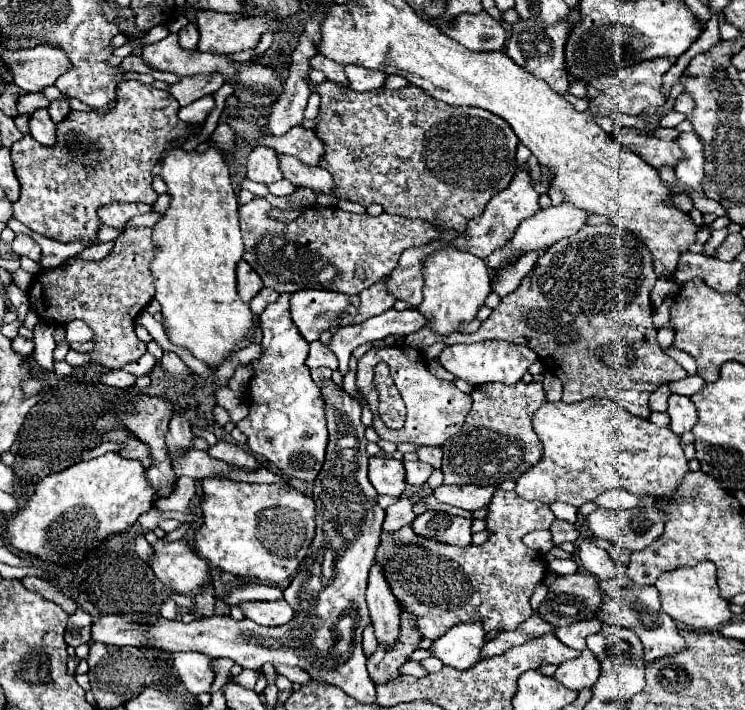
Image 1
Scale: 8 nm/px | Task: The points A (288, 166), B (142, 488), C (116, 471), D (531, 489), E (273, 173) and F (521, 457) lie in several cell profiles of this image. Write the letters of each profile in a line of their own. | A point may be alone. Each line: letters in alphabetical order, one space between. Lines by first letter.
A
B C
D
E
F

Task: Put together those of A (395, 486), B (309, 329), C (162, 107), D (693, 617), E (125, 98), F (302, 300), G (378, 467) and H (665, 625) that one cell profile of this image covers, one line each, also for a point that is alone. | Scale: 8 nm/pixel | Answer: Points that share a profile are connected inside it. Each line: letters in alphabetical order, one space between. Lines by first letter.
A G
B F
C E
D
H

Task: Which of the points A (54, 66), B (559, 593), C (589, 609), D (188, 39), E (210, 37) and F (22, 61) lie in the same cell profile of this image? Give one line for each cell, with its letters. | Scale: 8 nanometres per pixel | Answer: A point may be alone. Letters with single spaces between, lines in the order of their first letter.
A F
B C
D
E

